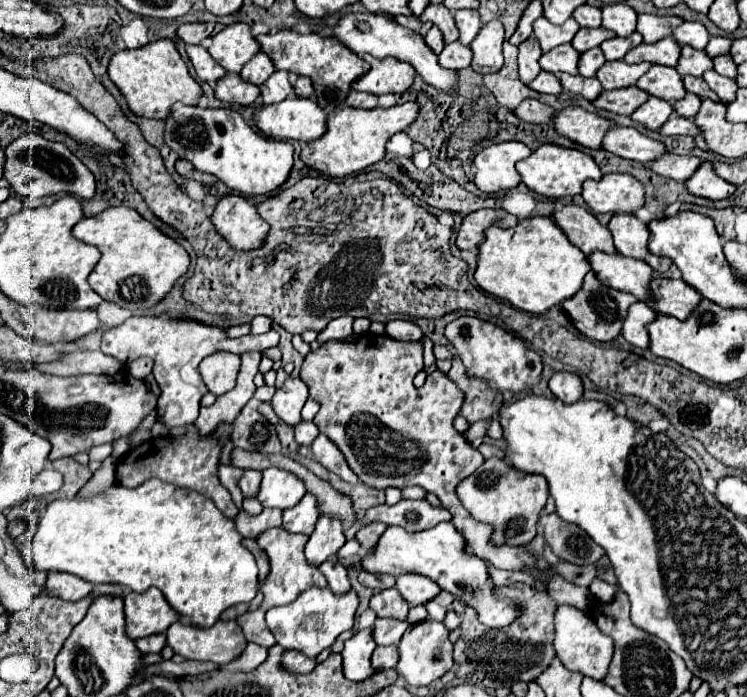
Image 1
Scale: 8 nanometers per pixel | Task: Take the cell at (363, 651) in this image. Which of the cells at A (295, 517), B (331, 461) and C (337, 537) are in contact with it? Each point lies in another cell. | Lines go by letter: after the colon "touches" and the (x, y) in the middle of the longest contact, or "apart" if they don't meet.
A: apart
B: apart
C: apart

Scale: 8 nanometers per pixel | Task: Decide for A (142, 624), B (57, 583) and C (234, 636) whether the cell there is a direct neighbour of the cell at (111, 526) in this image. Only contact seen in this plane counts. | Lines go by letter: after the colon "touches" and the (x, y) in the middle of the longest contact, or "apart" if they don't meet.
A: touches (163, 596)
B: touches (72, 574)
C: touches (198, 626)

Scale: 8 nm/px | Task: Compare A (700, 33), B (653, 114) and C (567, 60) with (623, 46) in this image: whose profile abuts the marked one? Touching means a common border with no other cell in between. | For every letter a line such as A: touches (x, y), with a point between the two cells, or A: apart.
A: apart
B: apart
C: apart

